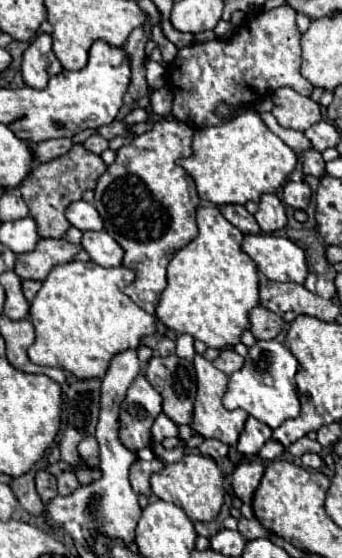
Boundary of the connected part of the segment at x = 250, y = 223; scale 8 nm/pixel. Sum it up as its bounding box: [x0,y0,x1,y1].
[220,205,260,235]

